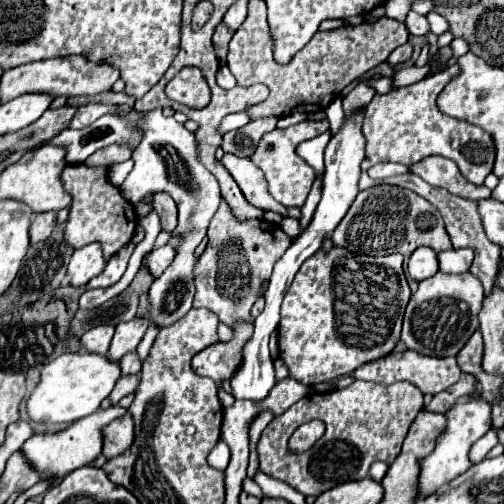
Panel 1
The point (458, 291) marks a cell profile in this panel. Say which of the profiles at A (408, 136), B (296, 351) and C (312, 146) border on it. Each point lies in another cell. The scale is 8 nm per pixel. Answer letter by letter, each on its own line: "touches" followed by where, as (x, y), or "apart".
A: apart
B: touches (407, 302)
C: apart

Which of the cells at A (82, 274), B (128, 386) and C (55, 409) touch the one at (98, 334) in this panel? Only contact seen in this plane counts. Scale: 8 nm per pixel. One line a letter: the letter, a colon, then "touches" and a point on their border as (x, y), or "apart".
A: apart
B: apart
C: touches (93, 352)

